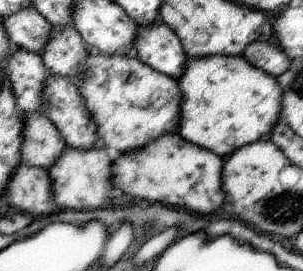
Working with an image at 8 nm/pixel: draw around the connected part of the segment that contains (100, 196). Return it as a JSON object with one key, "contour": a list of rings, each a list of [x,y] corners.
{"contour":[[[103,144],[96,145],[93,150],[79,150],[67,145],[59,160],[47,171],[51,179],[53,202],[65,210],[97,210],[97,208],[111,208],[115,200],[109,196],[113,190],[111,184],[111,164],[115,162],[117,152]]]}

